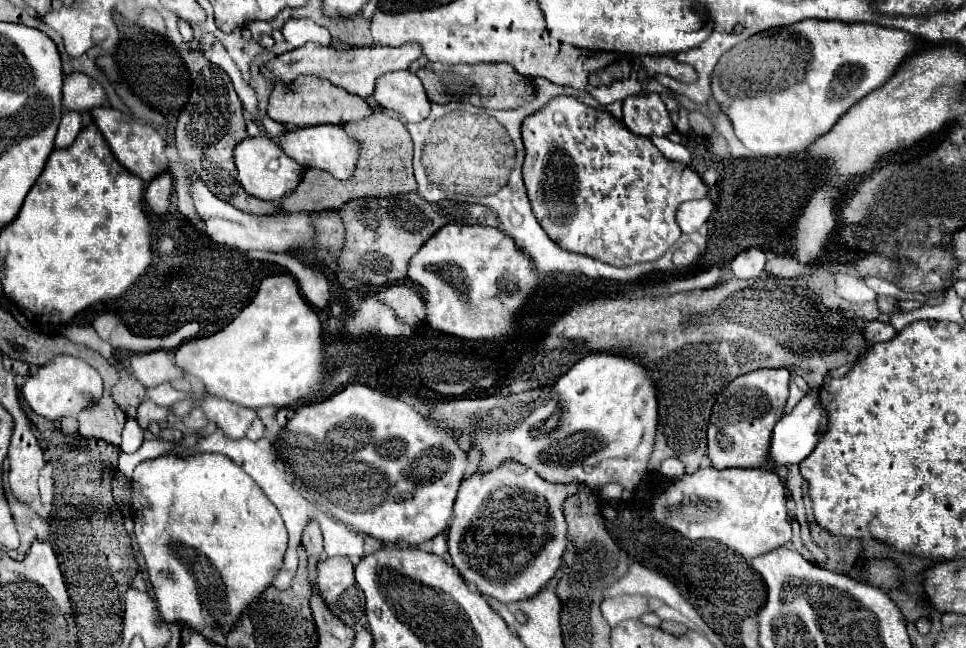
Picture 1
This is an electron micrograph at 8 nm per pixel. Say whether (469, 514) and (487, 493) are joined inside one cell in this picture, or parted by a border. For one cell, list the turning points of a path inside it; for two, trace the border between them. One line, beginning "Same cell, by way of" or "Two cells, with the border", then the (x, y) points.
Same cell, by way of (471, 506)

